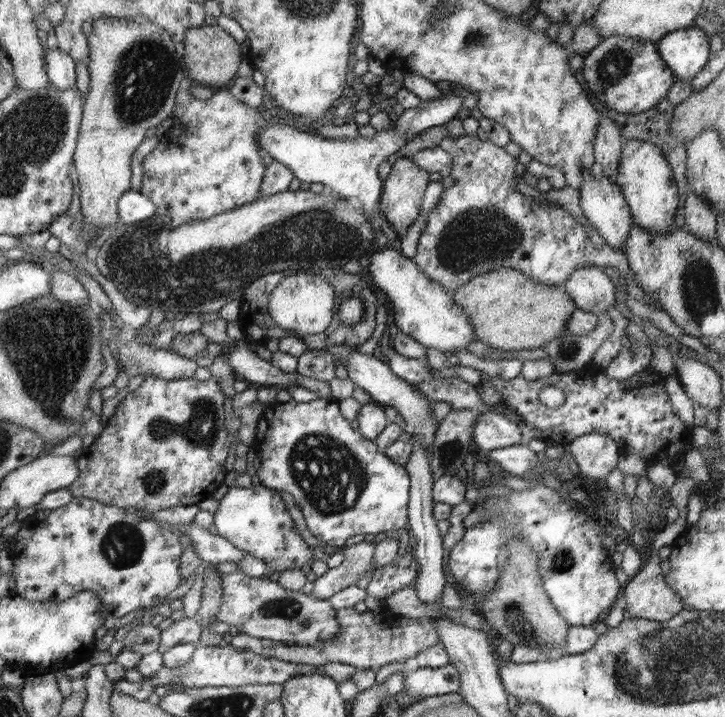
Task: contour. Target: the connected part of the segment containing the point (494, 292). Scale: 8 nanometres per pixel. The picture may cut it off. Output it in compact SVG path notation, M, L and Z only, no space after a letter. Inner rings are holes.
M499 268L475 276L452 295L456 303L465 309L470 323L476 329L475 338L498 350L544 347L568 332L568 322L578 309L573 297L563 286L538 283L514 268Z

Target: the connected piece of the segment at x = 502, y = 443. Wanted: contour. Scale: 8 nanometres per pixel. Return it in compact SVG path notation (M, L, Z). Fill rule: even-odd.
M494 409L477 413L473 426L473 448L485 451L514 446L518 443L528 445L534 452L546 450L548 444L536 436L524 438L517 422Z

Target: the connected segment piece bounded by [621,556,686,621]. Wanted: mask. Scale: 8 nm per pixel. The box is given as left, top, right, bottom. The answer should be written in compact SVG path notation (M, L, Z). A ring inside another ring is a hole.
M658 556L650 557L640 572L626 582L622 599L627 618L668 621L686 609L674 589L666 585Z

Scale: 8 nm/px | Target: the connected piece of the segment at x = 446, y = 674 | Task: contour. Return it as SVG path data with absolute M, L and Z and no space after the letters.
M448 664L442 668L420 668L403 676L403 694L408 700L458 692L461 685L459 671Z

